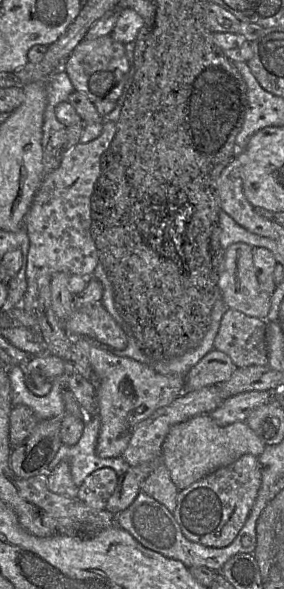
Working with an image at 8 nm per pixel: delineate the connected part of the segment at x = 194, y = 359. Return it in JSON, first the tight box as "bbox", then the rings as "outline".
{"bbox":[149,298,227,375],"outline":[[[221,298],[216,301],[211,311],[208,330],[198,347],[170,360],[153,361],[149,366],[163,375],[186,375],[194,365],[214,349],[214,340],[219,330],[221,319],[227,309]]]}

